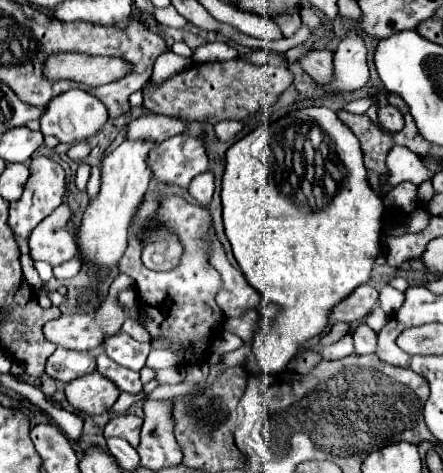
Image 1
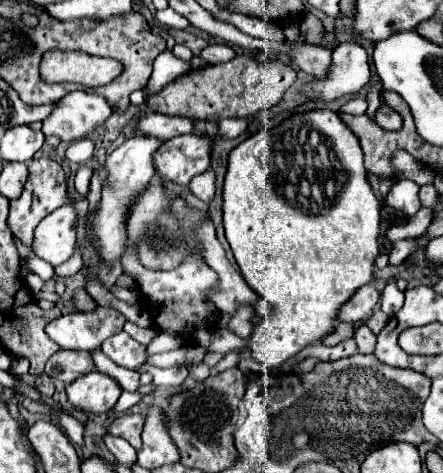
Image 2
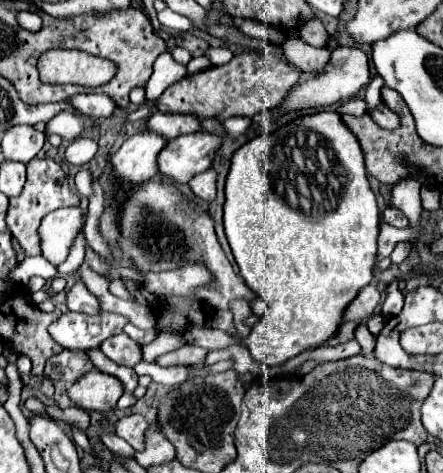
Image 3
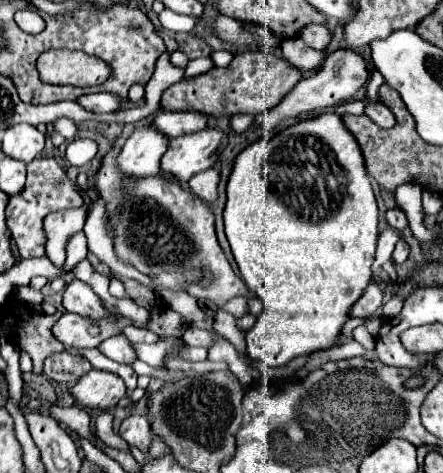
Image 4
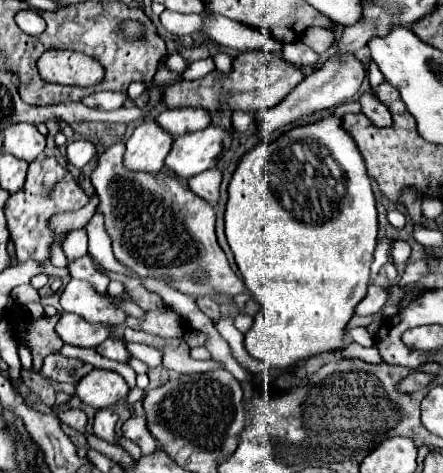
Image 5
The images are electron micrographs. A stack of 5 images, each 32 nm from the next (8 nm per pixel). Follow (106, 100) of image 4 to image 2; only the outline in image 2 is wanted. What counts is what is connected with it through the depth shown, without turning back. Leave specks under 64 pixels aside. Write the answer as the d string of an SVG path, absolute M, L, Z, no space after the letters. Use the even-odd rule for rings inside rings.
M76 90L54 102L54 110L42 122L42 132L58 136L62 142L82 140L110 114L112 110L102 96Z

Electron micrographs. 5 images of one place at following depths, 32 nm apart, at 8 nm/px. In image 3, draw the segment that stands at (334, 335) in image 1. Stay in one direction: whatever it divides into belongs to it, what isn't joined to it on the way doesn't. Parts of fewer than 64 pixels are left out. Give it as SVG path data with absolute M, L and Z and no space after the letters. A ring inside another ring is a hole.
M358 321L342 322L340 328L338 328L338 334L336 334L332 340L328 340L327 345L336 346L340 343L346 342L346 340L353 339L354 331L359 324L360 322Z

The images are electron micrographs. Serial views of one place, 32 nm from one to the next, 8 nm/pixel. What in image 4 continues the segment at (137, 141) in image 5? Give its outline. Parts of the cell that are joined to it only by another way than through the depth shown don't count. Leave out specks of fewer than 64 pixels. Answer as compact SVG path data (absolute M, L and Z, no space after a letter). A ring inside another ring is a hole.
M150 124L140 126L124 142L118 154L118 168L132 178L160 174L160 158L168 148L168 138L154 130Z

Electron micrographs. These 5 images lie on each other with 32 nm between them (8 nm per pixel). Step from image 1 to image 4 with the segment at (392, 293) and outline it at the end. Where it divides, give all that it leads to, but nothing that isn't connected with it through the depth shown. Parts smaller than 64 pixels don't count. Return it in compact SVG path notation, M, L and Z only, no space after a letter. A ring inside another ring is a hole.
M394 295L388 302L386 302L382 307L382 315L387 318L393 318L397 316L403 307L404 301Z

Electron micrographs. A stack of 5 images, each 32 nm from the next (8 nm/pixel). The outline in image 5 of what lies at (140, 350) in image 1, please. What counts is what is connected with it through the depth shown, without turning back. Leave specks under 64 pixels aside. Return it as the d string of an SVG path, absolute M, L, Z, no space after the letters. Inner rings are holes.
M108 338L108 340L104 340L96 350L102 354L102 356L106 356L106 358L110 358L110 360L116 360L116 362L128 362L128 358L132 358L132 354L124 348L124 340L112 340L112 338Z

